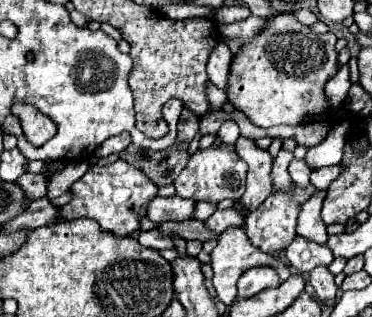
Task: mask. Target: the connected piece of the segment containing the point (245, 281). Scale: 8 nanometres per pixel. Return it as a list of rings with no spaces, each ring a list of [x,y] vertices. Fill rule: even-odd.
[[[255,266],[243,272],[243,276],[237,282],[239,288],[239,298],[253,298],[255,294],[259,294],[263,288],[269,286],[277,286],[279,284],[279,276],[275,274],[273,268],[269,266]]]

